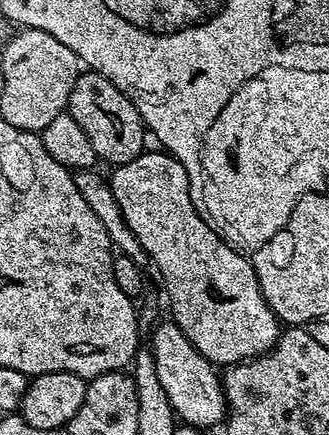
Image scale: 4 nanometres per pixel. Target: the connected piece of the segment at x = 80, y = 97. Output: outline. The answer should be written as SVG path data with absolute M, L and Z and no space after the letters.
M86 70L78 74L71 97L68 98L67 112L89 137L100 162L105 161L109 163L108 166L114 167L126 164L144 152L142 143L147 129L141 114L109 78L97 71Z

